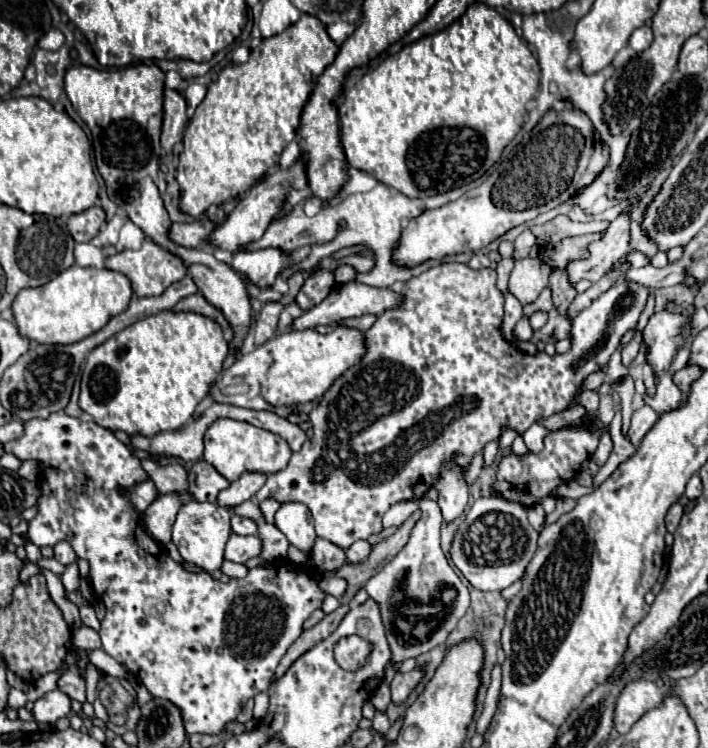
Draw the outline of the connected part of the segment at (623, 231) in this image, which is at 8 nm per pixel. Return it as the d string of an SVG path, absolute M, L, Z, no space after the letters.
M618 216L606 230L606 234L590 244L590 256L586 260L572 262L568 266L570 282L576 284L578 280L586 278L590 282L598 282L610 266L614 266L628 250L628 216Z

